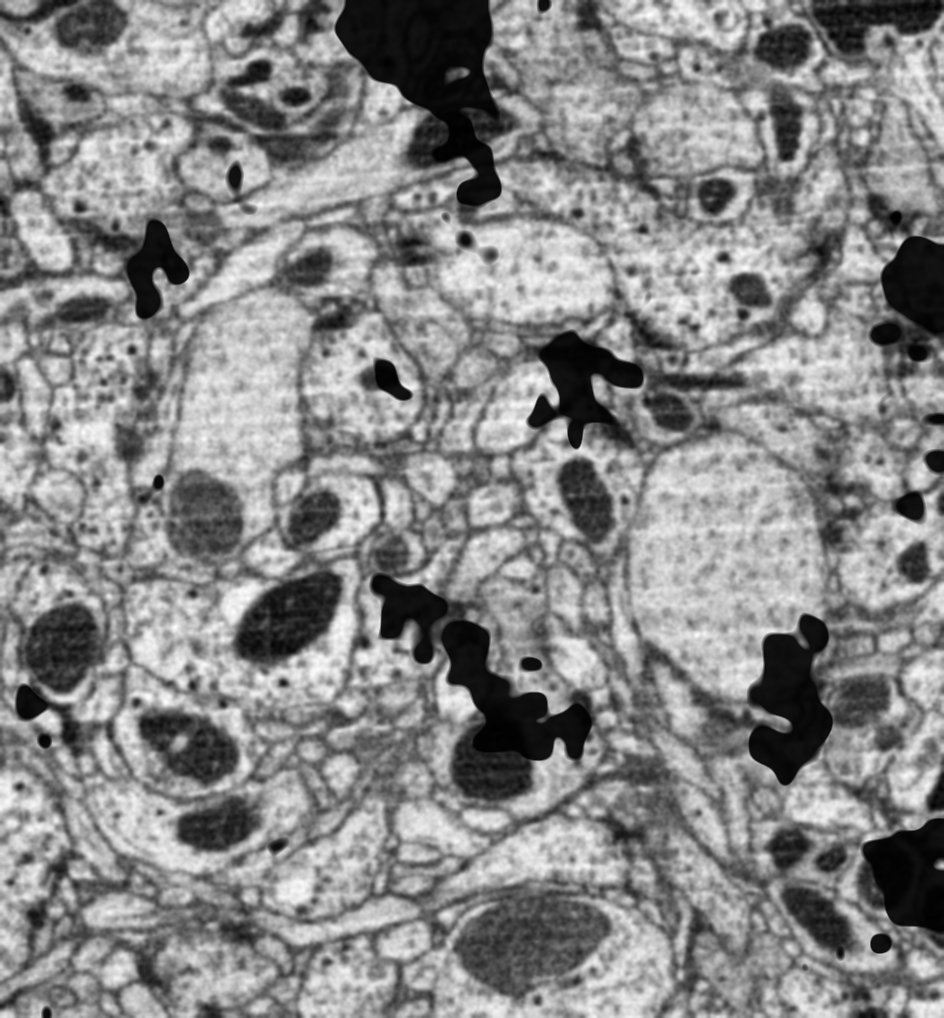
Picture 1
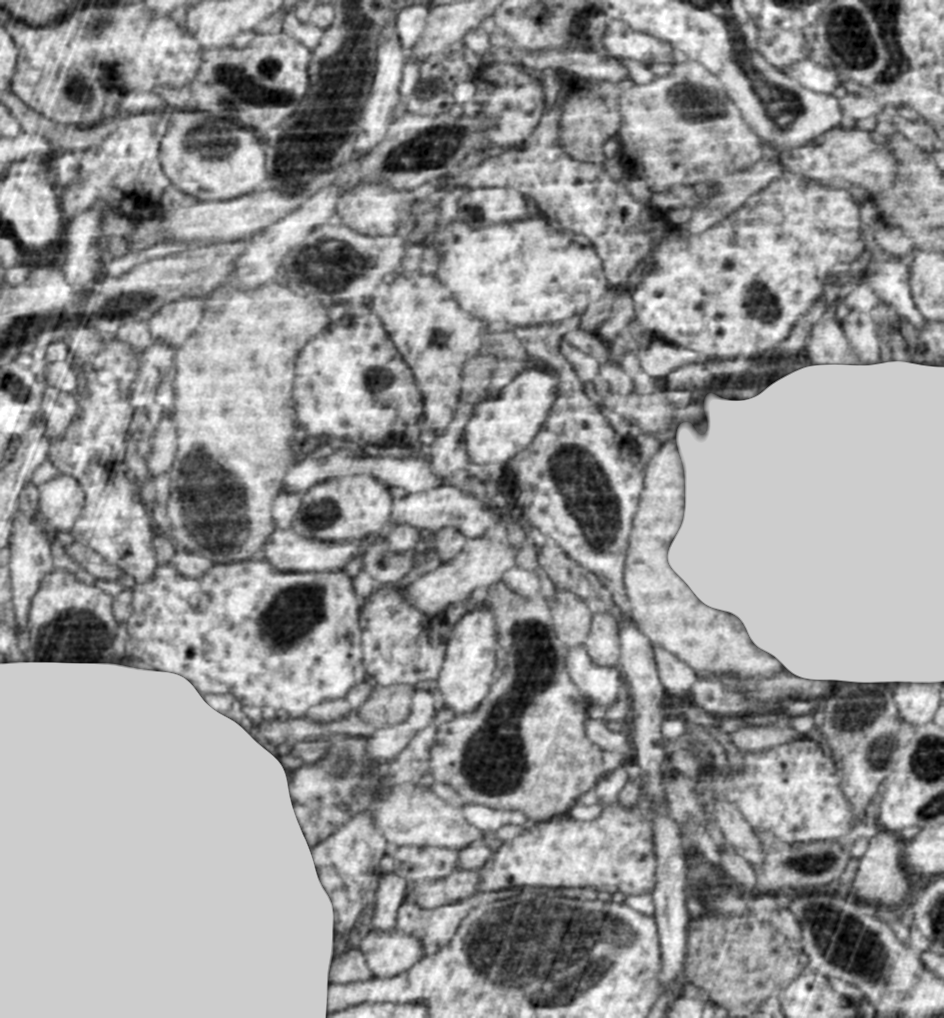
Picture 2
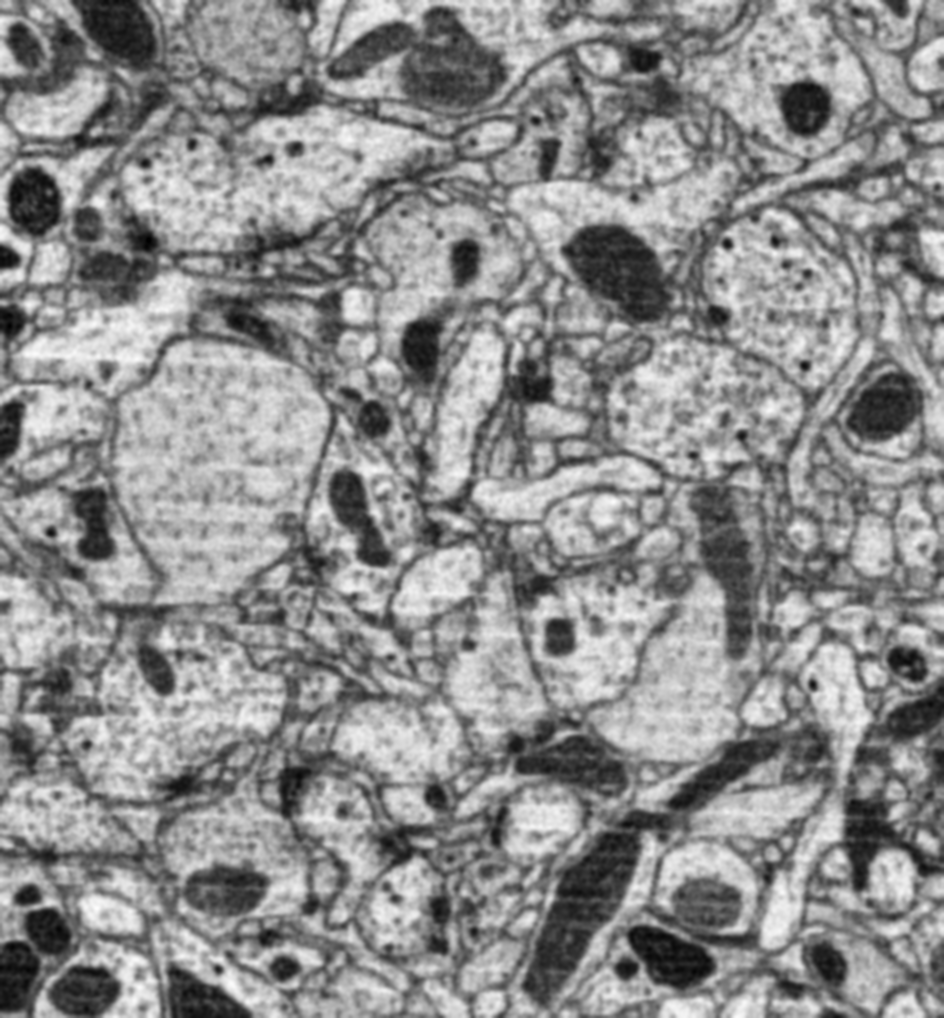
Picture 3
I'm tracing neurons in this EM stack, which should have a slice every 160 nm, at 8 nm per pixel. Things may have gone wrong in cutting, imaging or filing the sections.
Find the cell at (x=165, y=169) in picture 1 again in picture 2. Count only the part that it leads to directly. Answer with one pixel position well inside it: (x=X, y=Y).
(x=123, y=175)

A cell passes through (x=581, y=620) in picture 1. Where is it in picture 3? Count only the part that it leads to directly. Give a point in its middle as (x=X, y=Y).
(x=387, y=378)

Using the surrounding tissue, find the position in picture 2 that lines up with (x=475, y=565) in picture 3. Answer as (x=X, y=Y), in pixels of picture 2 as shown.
(x=464, y=453)

